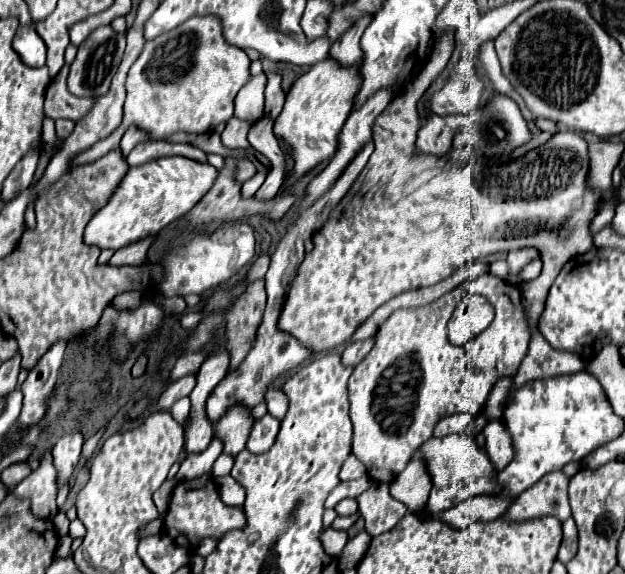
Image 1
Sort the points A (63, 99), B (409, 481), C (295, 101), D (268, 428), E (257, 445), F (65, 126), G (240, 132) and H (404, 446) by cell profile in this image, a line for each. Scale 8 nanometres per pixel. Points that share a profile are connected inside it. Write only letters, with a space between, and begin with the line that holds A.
A
B
C
D E
F
G
H

